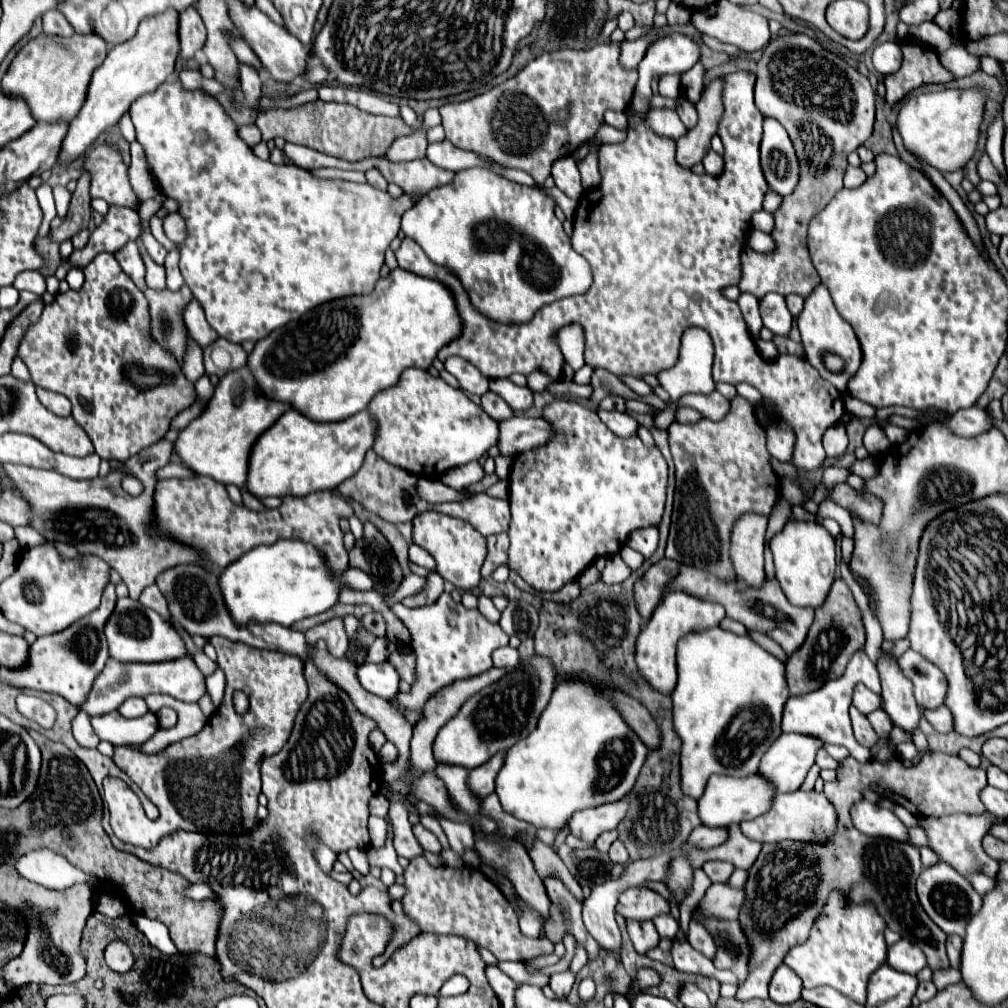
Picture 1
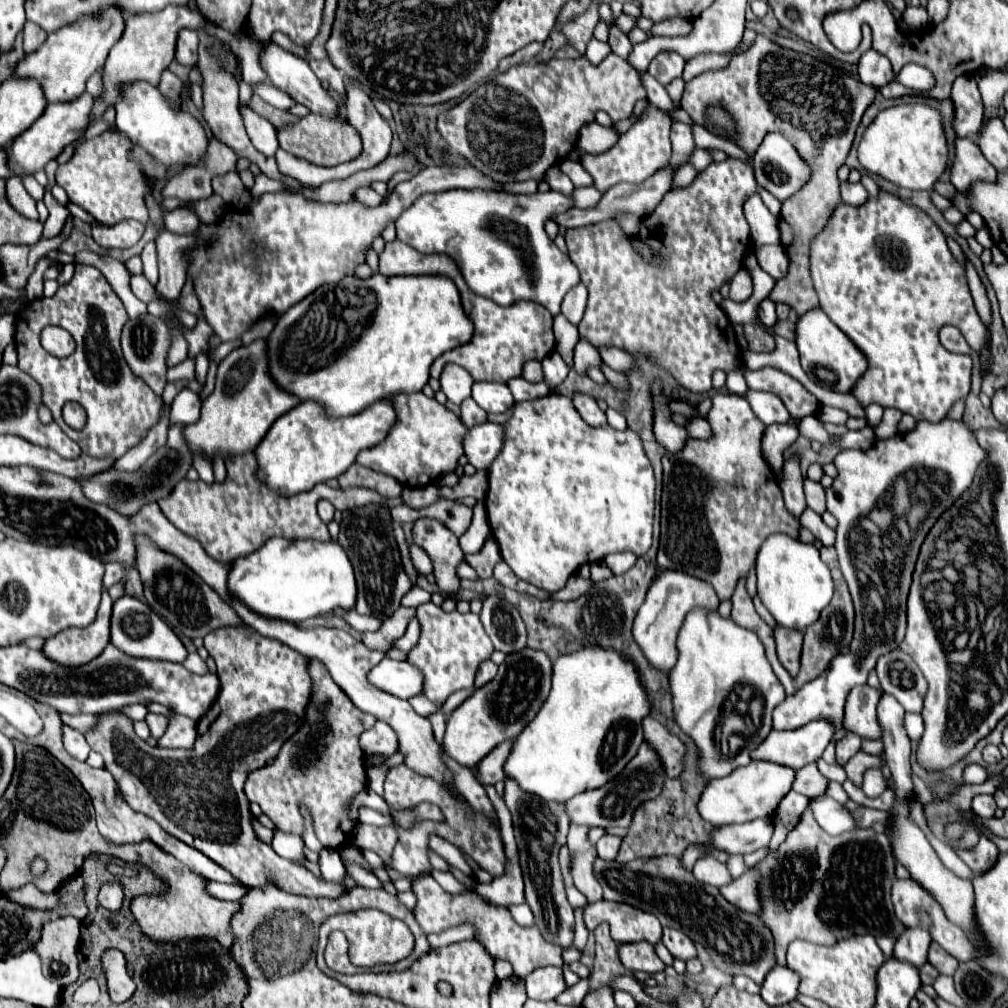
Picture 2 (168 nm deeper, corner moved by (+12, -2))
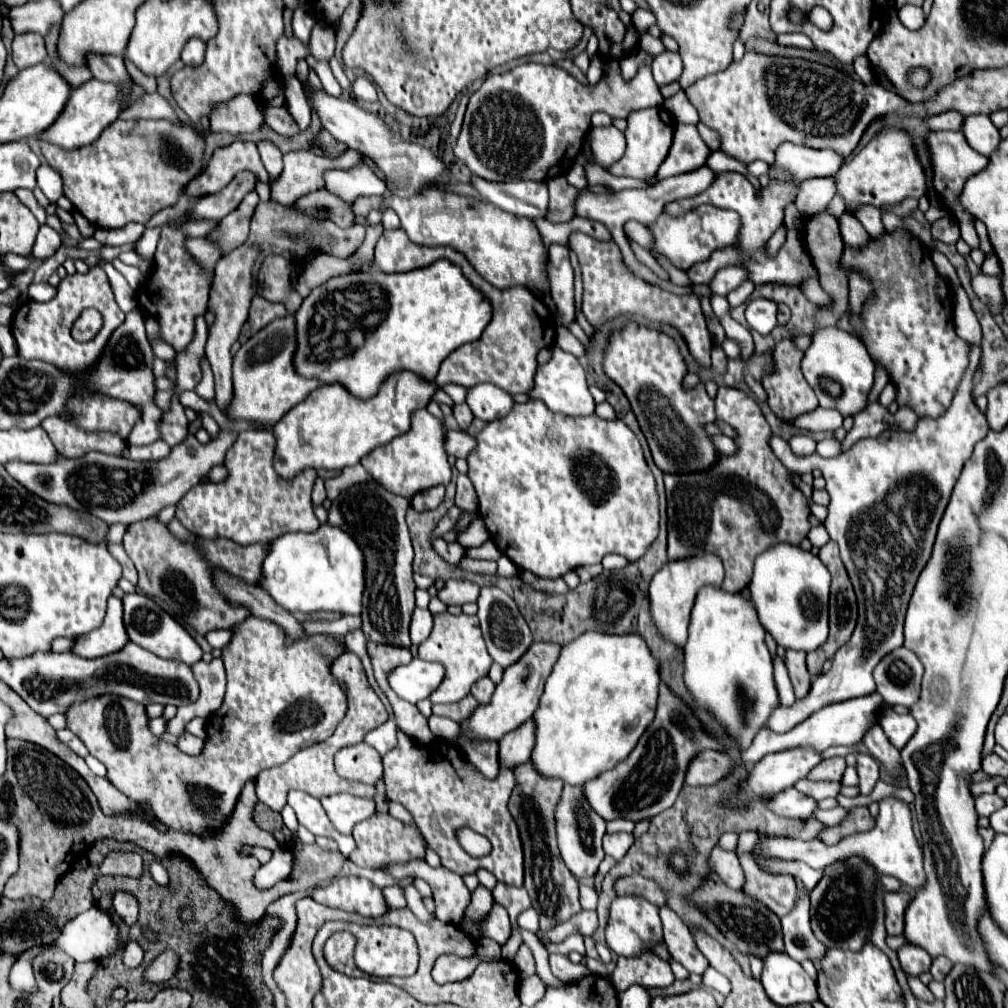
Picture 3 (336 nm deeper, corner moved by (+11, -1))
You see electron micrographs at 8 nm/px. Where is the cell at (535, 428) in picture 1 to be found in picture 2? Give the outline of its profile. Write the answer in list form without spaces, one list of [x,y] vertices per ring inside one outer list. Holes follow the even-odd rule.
[[[484,422],[468,430],[464,438],[464,452],[468,462],[476,466],[476,470],[486,470],[492,464],[492,460],[496,460],[496,454],[500,452],[502,444],[504,444],[502,424]]]

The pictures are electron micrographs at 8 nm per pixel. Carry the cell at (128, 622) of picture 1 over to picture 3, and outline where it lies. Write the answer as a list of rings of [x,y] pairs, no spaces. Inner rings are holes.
[[[131,593],[123,597],[123,607],[125,607],[125,625],[127,625],[127,633],[129,639],[145,649],[149,649],[151,653],[165,657],[165,659],[179,659],[185,661],[187,665],[197,663],[203,657],[203,649],[199,647],[199,643],[187,633],[187,629],[177,623],[169,613],[165,613],[155,601],[151,601],[149,597],[141,595],[141,593]]]

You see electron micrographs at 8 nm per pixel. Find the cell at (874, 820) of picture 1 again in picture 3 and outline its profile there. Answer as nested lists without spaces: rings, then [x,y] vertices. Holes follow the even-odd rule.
[[[783,789],[777,797],[773,797],[773,801],[769,801],[769,805],[765,805],[767,809],[771,809],[773,813],[777,813],[779,817],[793,817],[793,819],[807,819],[817,807],[817,803],[811,797],[805,797],[803,793],[799,793],[797,789]]]

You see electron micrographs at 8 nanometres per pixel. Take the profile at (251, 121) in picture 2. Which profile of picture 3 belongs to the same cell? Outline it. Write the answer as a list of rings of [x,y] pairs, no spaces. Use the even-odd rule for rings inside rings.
[[[259,143],[259,155],[261,155],[261,161],[269,173],[269,183],[273,183],[279,175],[281,175],[281,169],[283,169],[283,155],[281,151],[273,145],[273,143]]]

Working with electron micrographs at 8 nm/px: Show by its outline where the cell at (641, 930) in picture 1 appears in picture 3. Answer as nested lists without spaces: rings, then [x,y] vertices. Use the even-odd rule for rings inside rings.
[[[653,953],[637,957],[619,957],[611,981],[617,991],[625,991],[631,985],[641,987],[669,987],[675,981],[675,975],[667,961],[661,961]]]

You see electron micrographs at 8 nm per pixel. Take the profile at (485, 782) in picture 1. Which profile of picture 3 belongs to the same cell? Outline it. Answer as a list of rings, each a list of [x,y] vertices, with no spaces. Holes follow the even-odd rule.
[[[533,719],[525,721],[525,725],[519,725],[513,729],[513,733],[507,733],[499,741],[499,763],[503,767],[517,767],[519,763],[529,761],[535,741],[535,725]]]

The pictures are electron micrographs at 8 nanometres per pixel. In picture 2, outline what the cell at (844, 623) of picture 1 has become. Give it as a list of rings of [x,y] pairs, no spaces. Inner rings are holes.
[[[820,548],[820,558],[824,560],[824,564],[830,568],[832,572],[832,580],[834,580],[834,598],[830,600],[830,604],[822,610],[818,622],[814,622],[812,626],[808,626],[808,630],[804,632],[804,646],[802,646],[802,656],[800,656],[800,672],[794,678],[796,688],[804,686],[806,682],[818,678],[828,664],[832,662],[832,658],[836,658],[840,654],[840,650],[848,648],[852,642],[852,634],[854,634],[854,606],[852,606],[852,598],[848,592],[848,586],[840,574],[838,568],[838,560],[836,560],[836,550],[834,548]]]

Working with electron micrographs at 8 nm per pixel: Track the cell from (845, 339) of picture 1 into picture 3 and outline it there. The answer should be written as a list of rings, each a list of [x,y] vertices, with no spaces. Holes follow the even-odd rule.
[[[837,327],[817,329],[811,339],[813,339],[813,343],[805,351],[801,369],[803,369],[807,383],[813,387],[813,391],[819,399],[819,405],[823,409],[837,409],[843,417],[853,417],[853,415],[861,413],[867,407],[867,397],[869,397],[869,391],[873,387],[873,371],[875,371],[875,363],[869,355],[867,347],[863,345],[863,341],[855,335],[849,335],[847,331],[837,329]],[[821,379],[837,381],[841,385],[841,395],[837,399],[833,399],[821,387],[821,383],[819,383]]]

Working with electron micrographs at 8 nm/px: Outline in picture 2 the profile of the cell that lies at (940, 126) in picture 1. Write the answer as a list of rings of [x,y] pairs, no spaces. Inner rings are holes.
[[[900,104],[882,110],[864,132],[858,158],[864,168],[902,188],[932,188],[948,166],[948,142],[940,110],[928,104]]]

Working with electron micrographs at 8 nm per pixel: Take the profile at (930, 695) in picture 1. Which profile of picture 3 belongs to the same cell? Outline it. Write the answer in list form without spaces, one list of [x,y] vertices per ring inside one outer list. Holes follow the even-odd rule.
[[[895,649],[881,659],[873,671],[877,693],[889,705],[911,707],[919,701],[923,665],[909,649]]]

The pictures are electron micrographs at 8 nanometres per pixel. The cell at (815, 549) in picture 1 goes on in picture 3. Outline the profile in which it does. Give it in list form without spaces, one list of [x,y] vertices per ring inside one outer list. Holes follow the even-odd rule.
[[[779,543],[757,557],[753,579],[749,583],[749,595],[759,613],[761,627],[771,633],[779,647],[809,653],[827,641],[829,583],[831,575],[821,559],[795,545]]]

